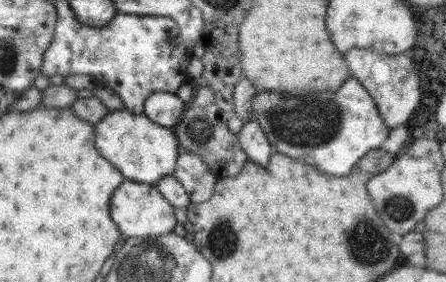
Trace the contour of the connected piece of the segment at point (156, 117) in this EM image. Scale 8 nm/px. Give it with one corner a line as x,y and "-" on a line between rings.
154,92
146,98
143,114
152,121
170,128
179,122
186,102
180,100
177,94

